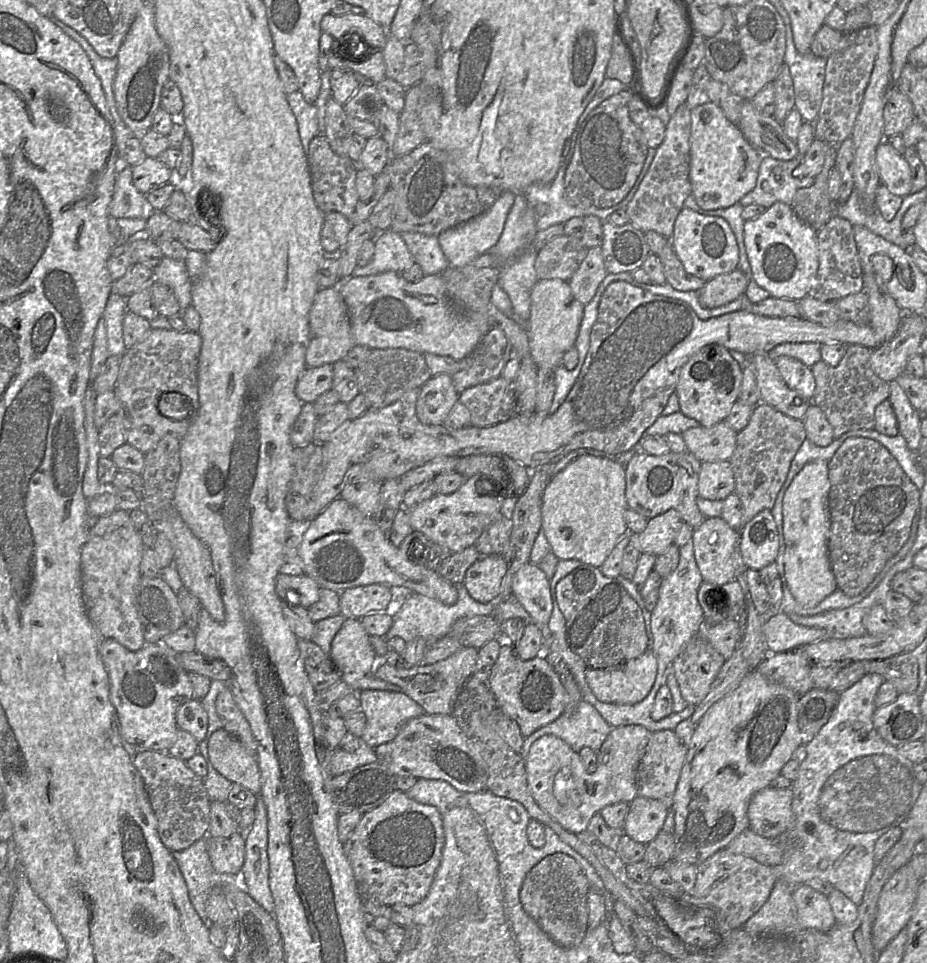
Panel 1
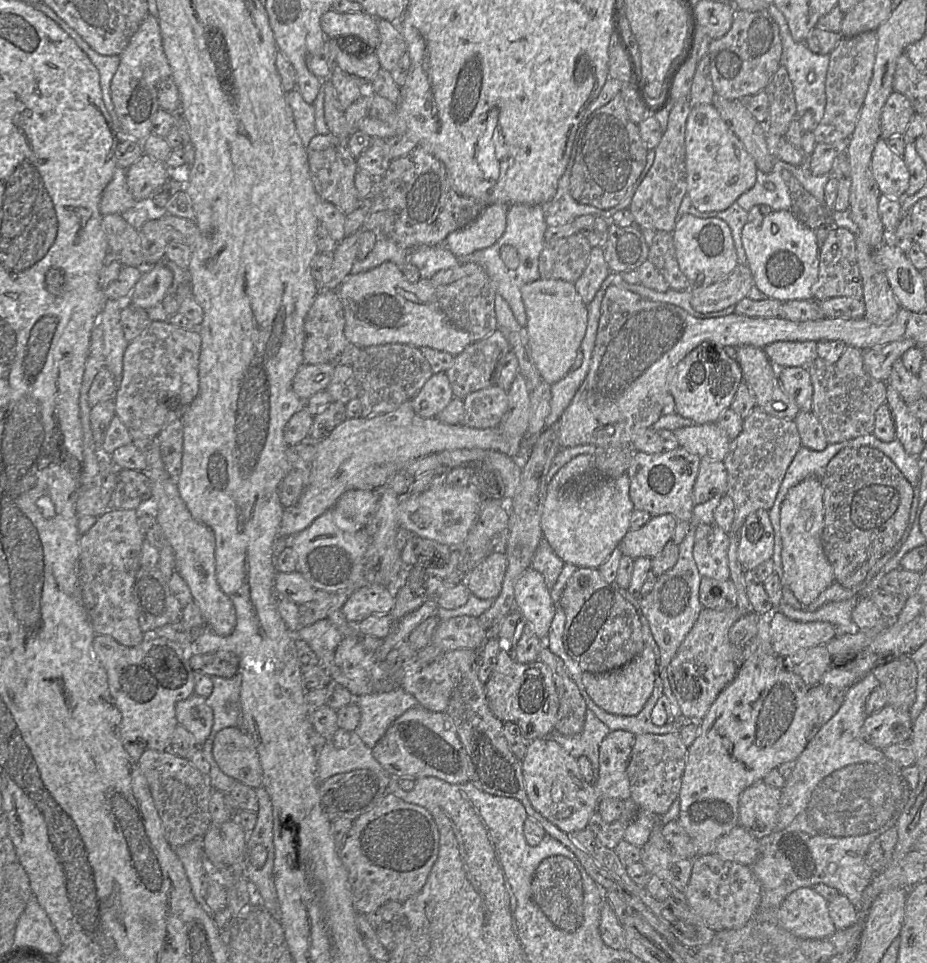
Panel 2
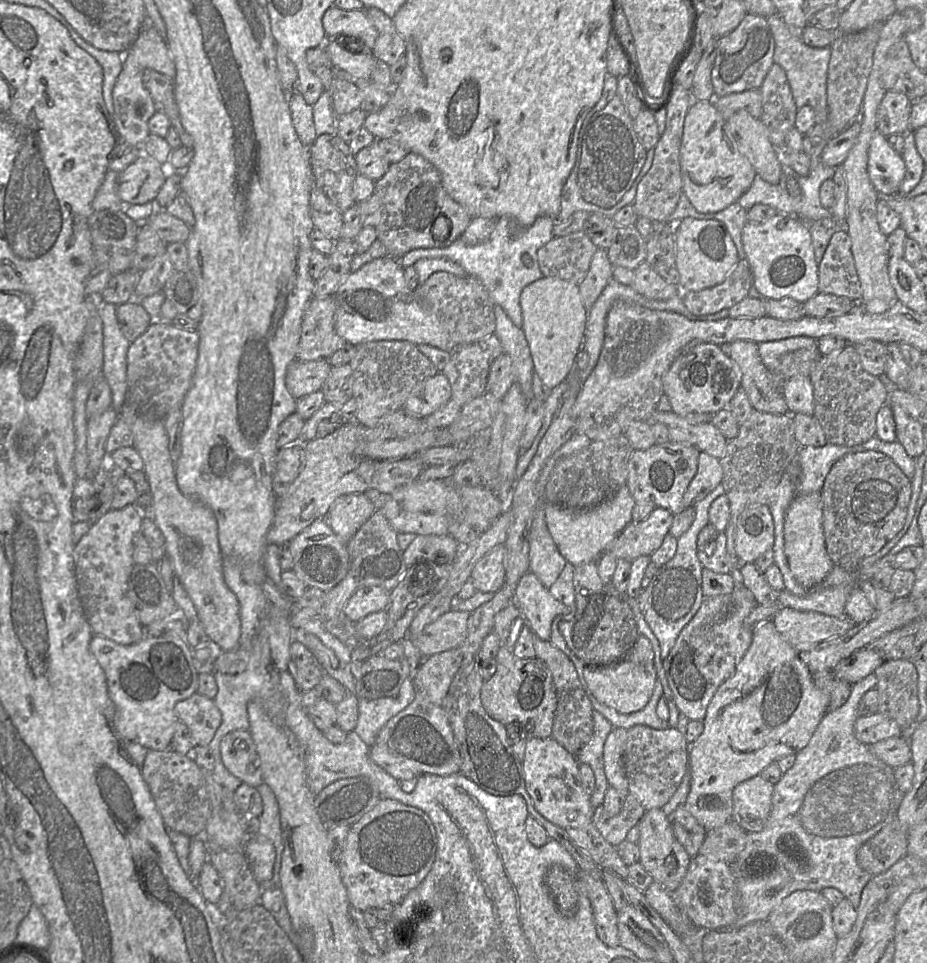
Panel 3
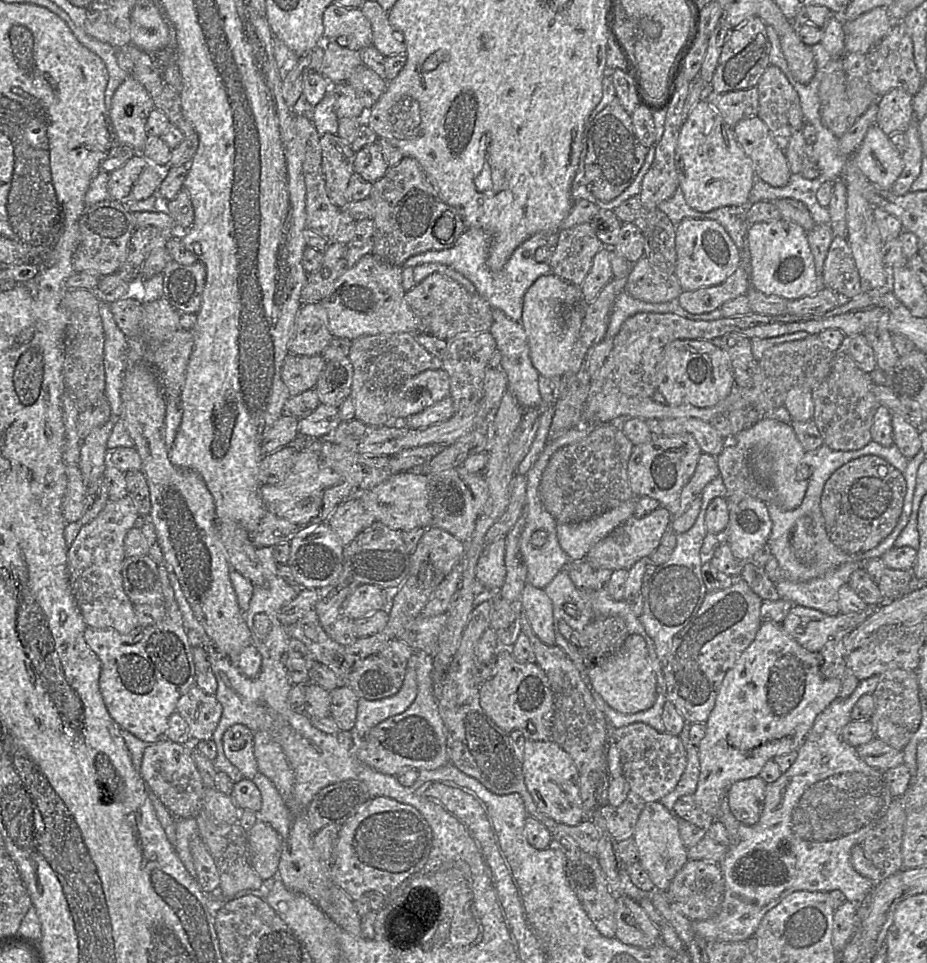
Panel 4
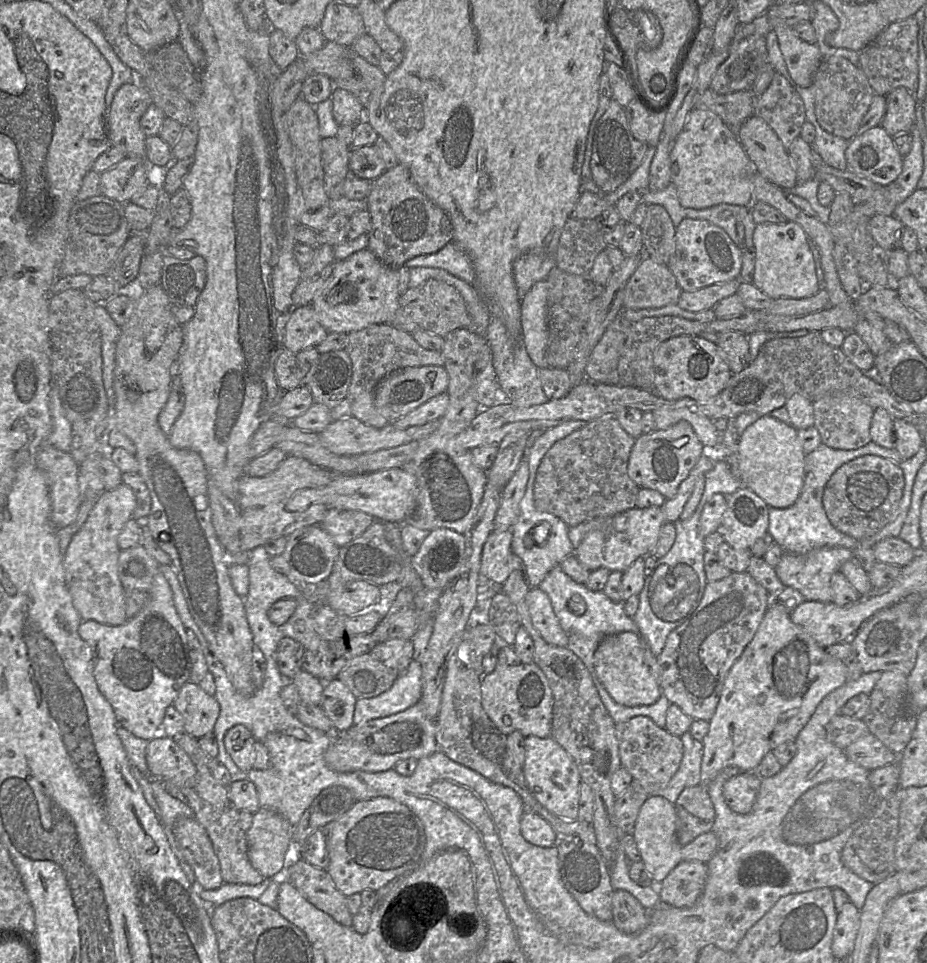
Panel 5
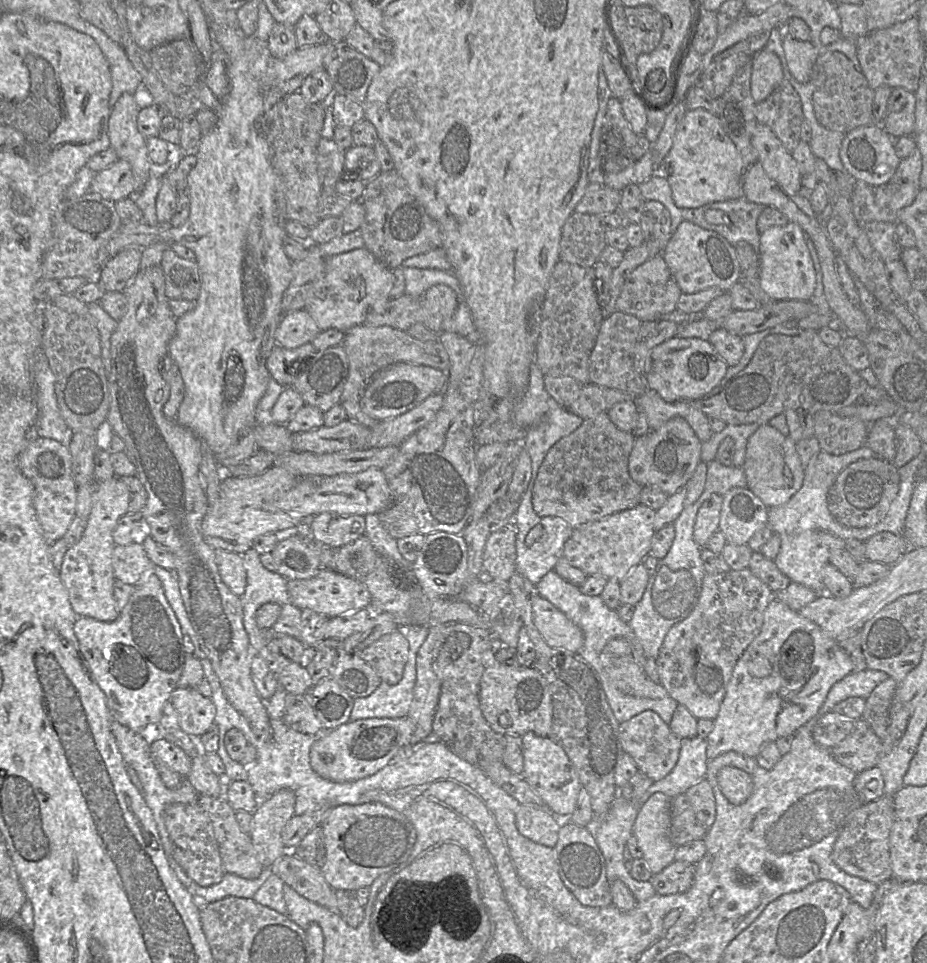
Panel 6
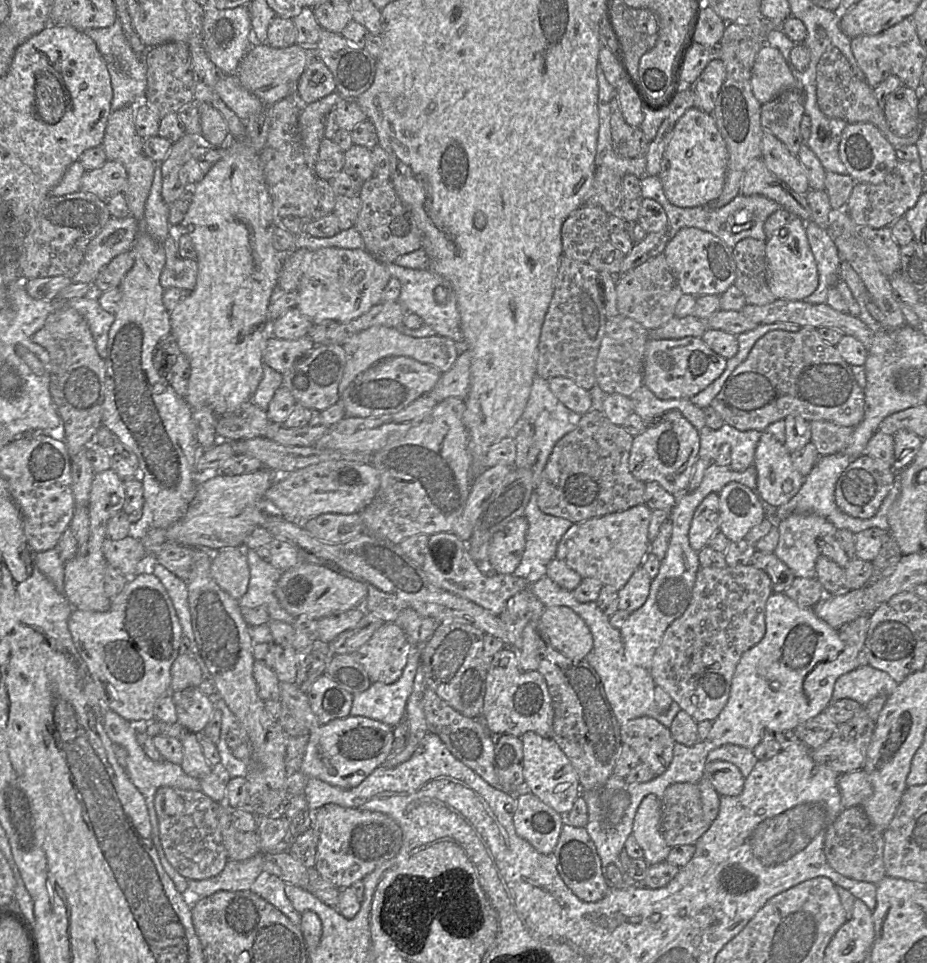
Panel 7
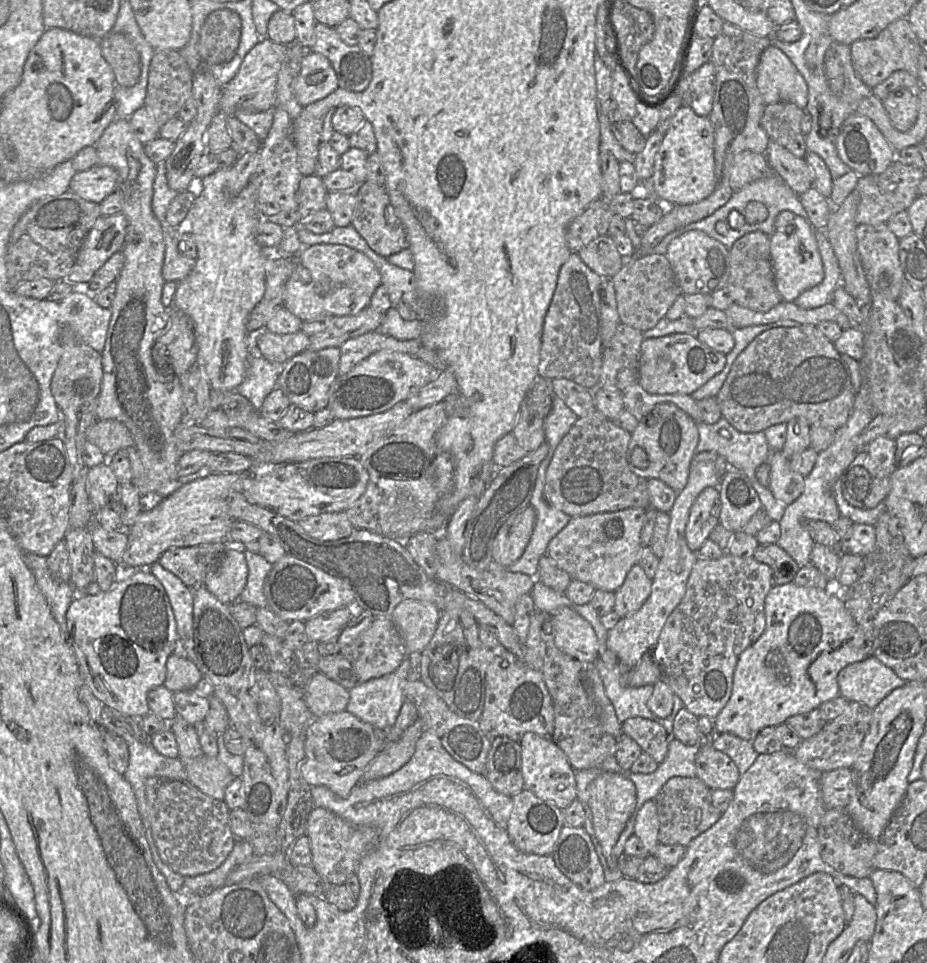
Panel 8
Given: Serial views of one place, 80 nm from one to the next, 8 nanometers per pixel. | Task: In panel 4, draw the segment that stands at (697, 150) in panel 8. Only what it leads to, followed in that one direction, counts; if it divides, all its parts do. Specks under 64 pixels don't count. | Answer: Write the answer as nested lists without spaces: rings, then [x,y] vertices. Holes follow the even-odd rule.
[[[702,99],[682,124],[675,149],[675,166],[686,203],[699,212],[745,205],[756,177],[752,160],[741,148],[732,127]]]

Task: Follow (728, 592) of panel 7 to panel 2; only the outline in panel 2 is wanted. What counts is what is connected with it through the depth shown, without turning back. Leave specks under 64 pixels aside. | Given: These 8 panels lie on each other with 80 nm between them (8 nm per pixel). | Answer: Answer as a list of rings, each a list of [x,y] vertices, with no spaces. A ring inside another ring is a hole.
[[[737,606],[724,610],[702,608],[693,627],[667,666],[666,672],[672,692],[677,699],[682,715],[688,719],[687,721],[697,721],[700,723],[718,694],[735,678],[742,664],[742,649],[732,645],[728,632],[741,616],[741,611]]]

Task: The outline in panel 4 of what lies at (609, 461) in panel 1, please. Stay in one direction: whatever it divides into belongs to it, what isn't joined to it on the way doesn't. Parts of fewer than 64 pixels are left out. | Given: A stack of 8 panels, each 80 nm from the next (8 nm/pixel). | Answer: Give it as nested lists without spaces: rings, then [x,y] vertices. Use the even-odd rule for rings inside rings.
[[[635,500],[578,523],[557,523],[557,538],[570,560],[584,560],[589,550],[634,514]]]

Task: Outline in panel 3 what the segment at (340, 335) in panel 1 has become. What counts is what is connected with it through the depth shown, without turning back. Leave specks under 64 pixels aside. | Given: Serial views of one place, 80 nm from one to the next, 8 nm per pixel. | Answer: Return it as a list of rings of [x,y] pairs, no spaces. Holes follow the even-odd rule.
[[[332,296],[311,299],[301,323],[297,360],[328,359],[346,343],[335,331],[334,317],[335,302]]]

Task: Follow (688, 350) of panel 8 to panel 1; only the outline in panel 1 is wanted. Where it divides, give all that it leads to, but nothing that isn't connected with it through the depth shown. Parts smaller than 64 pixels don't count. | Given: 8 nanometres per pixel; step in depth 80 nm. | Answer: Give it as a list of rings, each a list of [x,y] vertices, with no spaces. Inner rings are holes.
[[[718,344],[702,347],[684,364],[676,385],[680,412],[695,419],[700,426],[712,427],[725,421],[733,404],[739,399],[743,371],[729,350]]]

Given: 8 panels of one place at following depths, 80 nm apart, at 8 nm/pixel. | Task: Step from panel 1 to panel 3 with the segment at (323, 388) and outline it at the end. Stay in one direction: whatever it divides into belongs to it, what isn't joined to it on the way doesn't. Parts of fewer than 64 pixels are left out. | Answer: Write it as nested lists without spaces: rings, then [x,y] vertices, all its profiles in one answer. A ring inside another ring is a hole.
[[[296,359],[287,367],[285,376],[286,387],[296,400],[319,391],[331,367],[327,359],[306,362]]]

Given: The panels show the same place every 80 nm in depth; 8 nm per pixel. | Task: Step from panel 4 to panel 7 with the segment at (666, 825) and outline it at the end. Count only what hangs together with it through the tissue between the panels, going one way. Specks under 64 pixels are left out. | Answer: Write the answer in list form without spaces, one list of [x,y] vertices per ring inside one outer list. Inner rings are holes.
[[[647,795],[640,803],[632,826],[632,835],[643,850],[643,859],[650,865],[665,862],[670,847],[661,832],[661,799]]]

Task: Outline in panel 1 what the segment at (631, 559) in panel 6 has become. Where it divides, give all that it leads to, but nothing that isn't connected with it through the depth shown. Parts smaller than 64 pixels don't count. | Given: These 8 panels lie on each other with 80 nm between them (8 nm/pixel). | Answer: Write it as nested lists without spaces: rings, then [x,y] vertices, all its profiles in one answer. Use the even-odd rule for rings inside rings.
[[[667,510],[663,514],[648,519],[642,532],[630,534],[629,543],[641,554],[661,555],[669,546],[674,544],[683,523],[676,510]]]

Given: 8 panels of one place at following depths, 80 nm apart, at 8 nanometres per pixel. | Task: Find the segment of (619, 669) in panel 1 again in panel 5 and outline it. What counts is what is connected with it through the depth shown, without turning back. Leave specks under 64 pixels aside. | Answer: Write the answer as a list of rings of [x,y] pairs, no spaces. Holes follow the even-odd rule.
[[[622,632],[605,637],[597,647],[593,665],[597,678],[611,698],[618,704],[635,707],[651,705],[662,695],[659,683],[647,665],[639,636],[633,632]]]

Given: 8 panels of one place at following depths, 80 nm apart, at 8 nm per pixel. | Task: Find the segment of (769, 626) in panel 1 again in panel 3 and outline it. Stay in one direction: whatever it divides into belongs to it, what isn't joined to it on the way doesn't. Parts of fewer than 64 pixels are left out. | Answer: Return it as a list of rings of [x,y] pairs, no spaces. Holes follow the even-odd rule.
[[[781,608],[772,622],[781,637],[797,652],[809,651],[855,626],[847,617],[835,618],[791,608]]]

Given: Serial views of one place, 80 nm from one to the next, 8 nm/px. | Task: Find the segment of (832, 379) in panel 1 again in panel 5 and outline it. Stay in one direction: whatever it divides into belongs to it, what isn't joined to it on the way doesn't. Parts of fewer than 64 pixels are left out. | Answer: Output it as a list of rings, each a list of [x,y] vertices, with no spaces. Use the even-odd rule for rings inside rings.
[[[831,393],[812,403],[813,426],[818,430],[823,445],[834,450],[856,450],[871,442],[870,427],[875,409],[860,398],[846,393]]]

